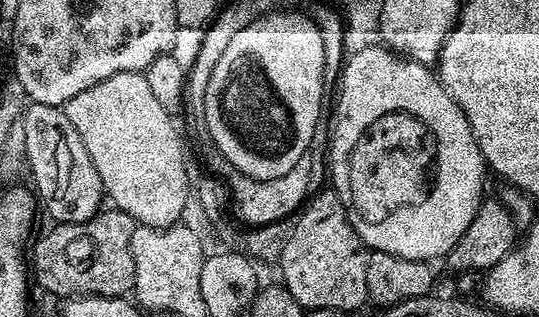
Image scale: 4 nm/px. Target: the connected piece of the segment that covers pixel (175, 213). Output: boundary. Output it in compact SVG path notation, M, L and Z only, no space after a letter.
M143 73L113 75L97 83L97 87L73 95L61 108L73 123L85 151L89 151L89 159L93 159L93 167L101 175L104 194L122 216L154 229L180 224L187 157L171 122L172 114L157 103Z

